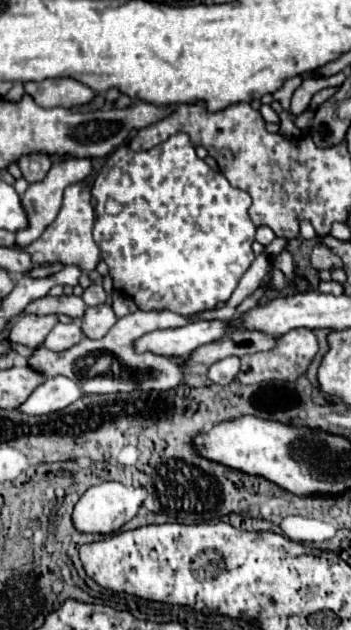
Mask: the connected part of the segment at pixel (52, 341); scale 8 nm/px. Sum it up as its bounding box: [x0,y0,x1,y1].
[45,321,83,351]

